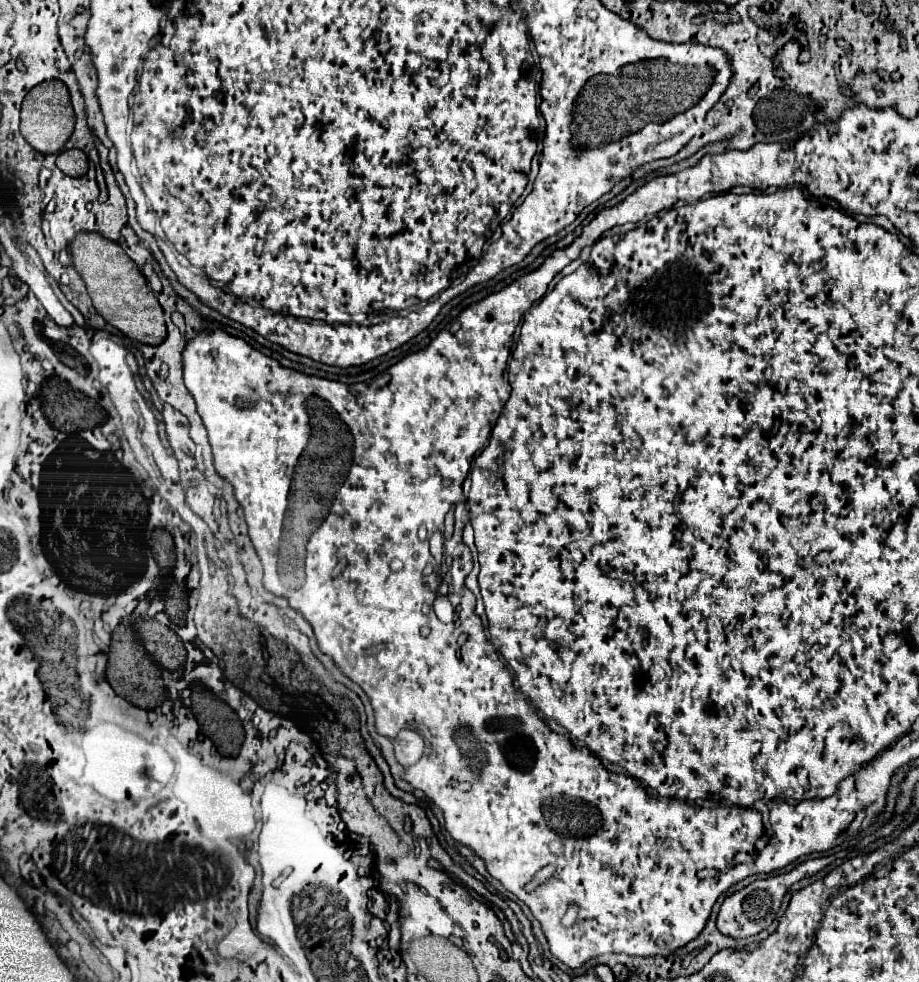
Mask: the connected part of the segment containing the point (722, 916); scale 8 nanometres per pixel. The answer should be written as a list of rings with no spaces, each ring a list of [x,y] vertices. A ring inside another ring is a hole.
[[[809,859],[805,863],[801,863],[799,867],[795,867],[789,873],[781,873],[769,879],[761,879],[761,881],[753,881],[751,885],[747,885],[745,889],[737,891],[735,895],[729,895],[717,915],[717,929],[727,935],[727,937],[735,937],[735,939],[745,939],[745,937],[753,937],[759,935],[761,931],[765,931],[777,917],[777,911],[781,907],[781,901],[785,897],[785,893],[791,889],[793,883],[801,881],[807,875],[817,873],[817,861]]]

